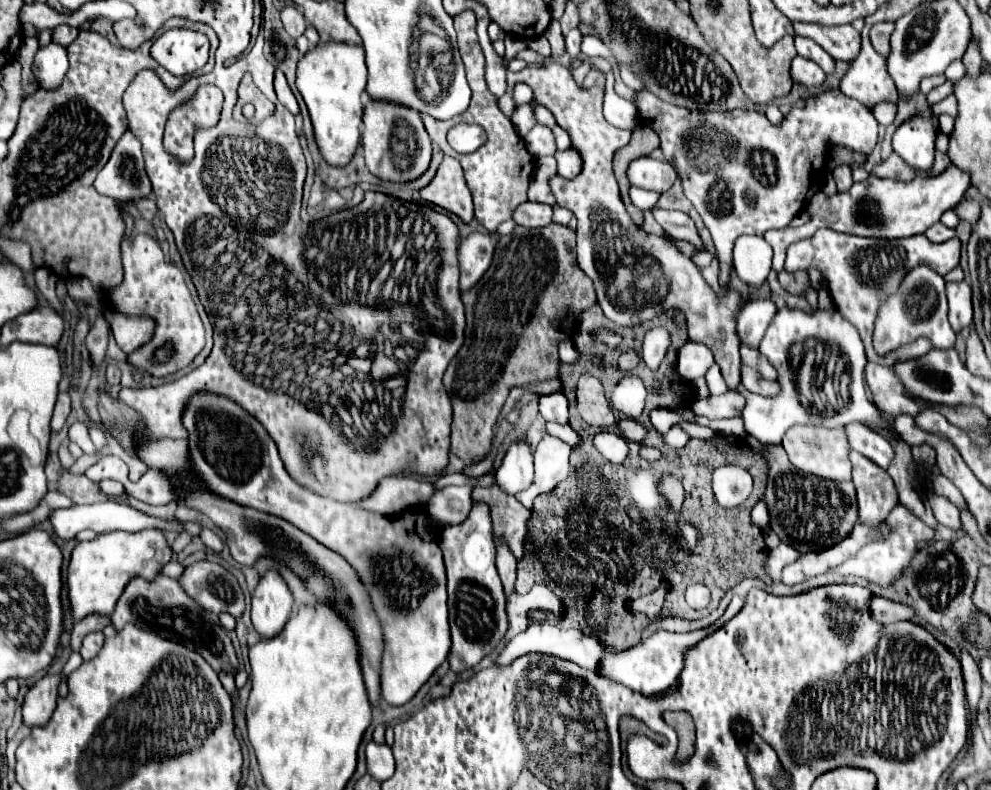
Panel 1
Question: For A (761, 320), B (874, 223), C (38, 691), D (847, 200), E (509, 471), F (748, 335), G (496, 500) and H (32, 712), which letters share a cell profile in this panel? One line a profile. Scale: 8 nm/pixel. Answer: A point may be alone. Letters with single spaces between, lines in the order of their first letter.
A F
B D
C H
E
G

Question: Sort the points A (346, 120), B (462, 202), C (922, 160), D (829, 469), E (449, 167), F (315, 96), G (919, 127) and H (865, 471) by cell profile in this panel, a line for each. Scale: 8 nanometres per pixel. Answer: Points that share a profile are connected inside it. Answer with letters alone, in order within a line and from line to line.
A F
B E
C G
D
H

